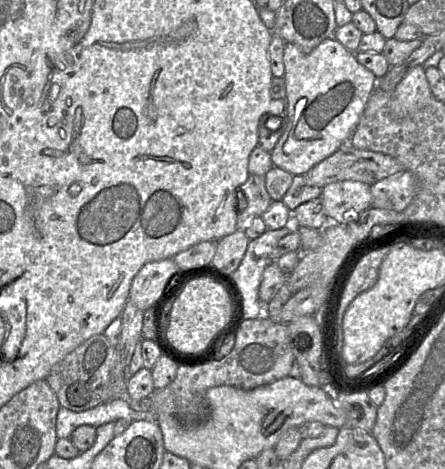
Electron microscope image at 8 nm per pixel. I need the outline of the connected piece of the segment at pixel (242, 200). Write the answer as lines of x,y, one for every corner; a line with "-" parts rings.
249,174
247,181
236,190
237,229
244,227
256,217
261,217
273,201
265,186
265,176

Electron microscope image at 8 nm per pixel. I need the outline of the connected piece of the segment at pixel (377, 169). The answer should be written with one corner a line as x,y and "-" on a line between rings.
349,143
313,166
305,175
307,184
323,188
327,184
354,180
372,185
406,170
396,158
370,150
359,150

